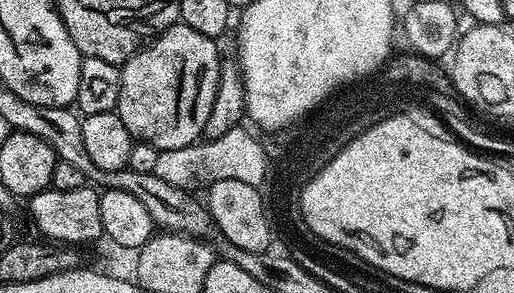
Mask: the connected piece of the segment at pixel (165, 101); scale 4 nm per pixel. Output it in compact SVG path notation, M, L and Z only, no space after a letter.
M176 22L121 66L116 112L130 135L158 151L193 145L204 127L220 81L217 42Z

